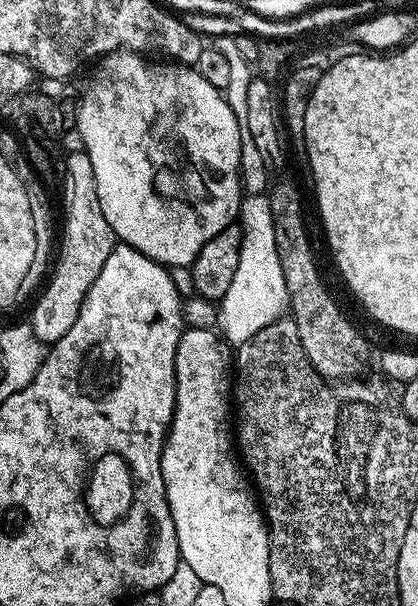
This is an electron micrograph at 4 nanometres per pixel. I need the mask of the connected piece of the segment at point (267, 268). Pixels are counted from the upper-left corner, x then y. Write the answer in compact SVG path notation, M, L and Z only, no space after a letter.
M223 38L217 46L225 58L229 58L229 86L225 95L233 110L233 118L237 118L237 126L241 130L241 158L239 159L239 179L246 195L239 203L239 225L243 231L240 261L233 274L232 284L225 290L225 298L218 301L218 322L216 327L228 345L244 344L253 334L265 330L273 322L284 319L288 311L287 287L285 274L281 274L281 260L277 253L276 238L273 229L273 212L270 197L266 194L269 188L269 173L261 153L253 143L252 133L248 129L248 103L246 94L253 77L252 65L241 58L240 51L234 46L233 39Z

